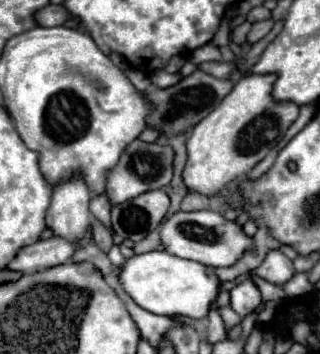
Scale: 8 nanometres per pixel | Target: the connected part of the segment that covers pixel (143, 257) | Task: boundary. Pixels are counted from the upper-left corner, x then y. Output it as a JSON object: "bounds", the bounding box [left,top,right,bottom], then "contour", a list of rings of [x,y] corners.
{"bounds":[120,252,222,320],"contour":[[[146,252],[132,256],[120,274],[122,288],[132,296],[132,300],[152,312],[164,316],[186,316],[192,320],[202,320],[208,316],[210,306],[216,302],[222,282],[218,280],[214,268],[198,264],[194,260],[184,260],[168,252]]]}

